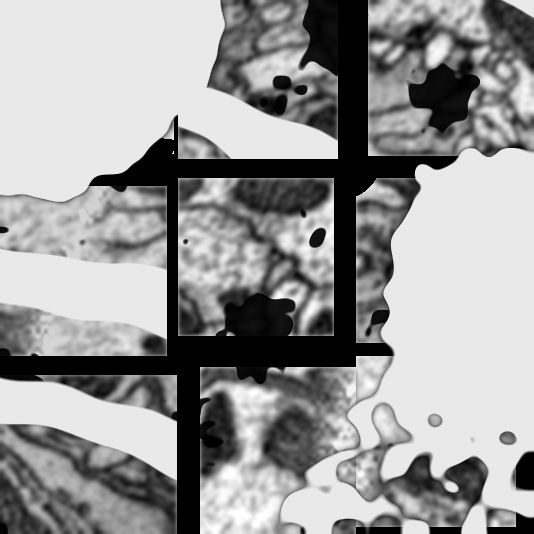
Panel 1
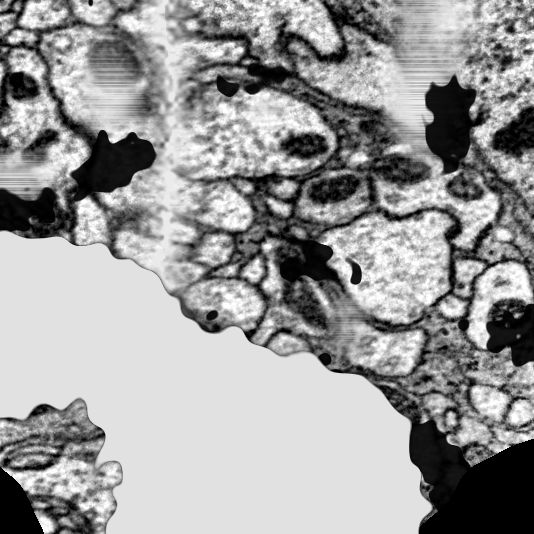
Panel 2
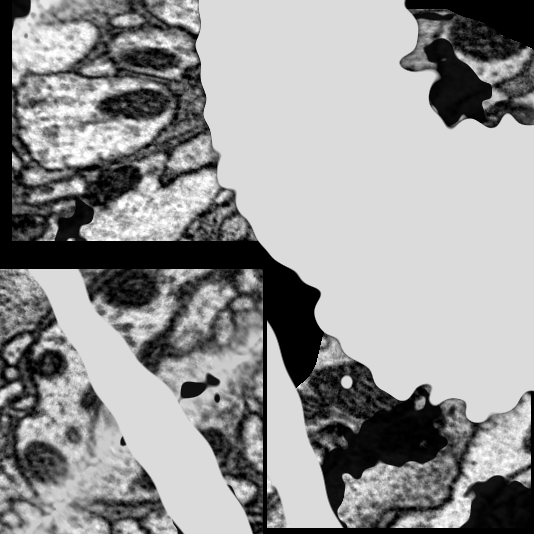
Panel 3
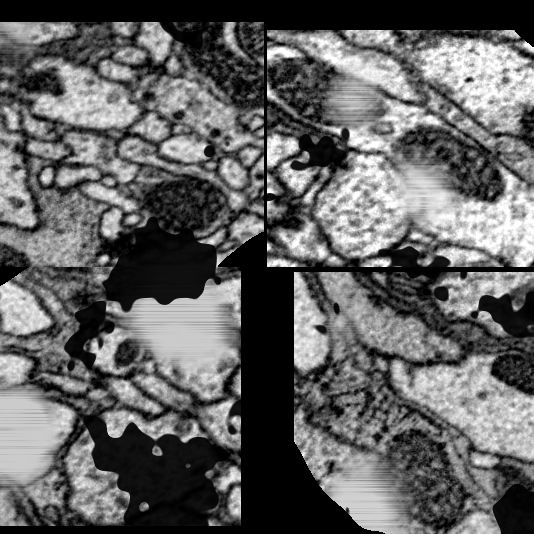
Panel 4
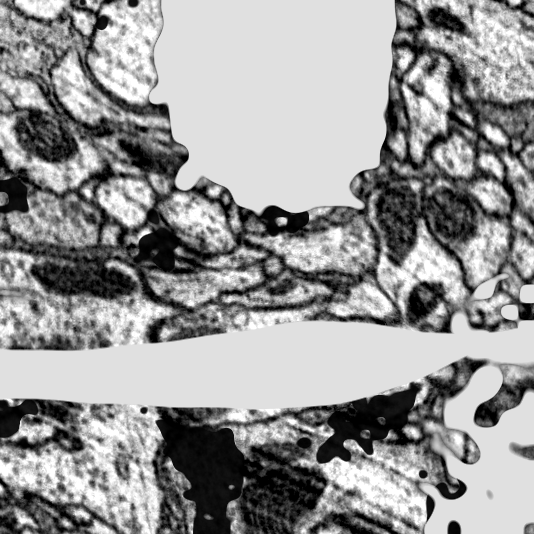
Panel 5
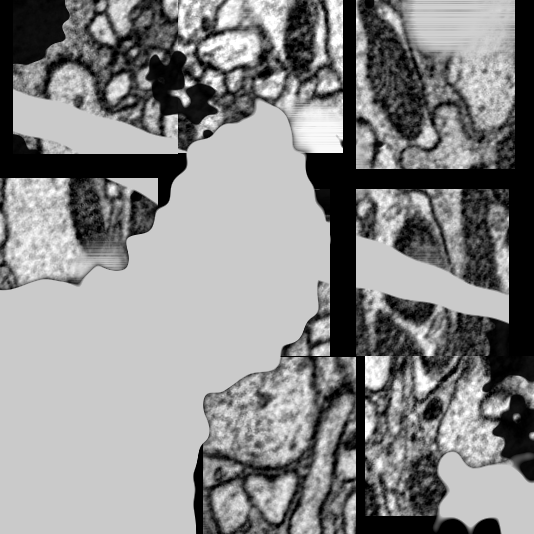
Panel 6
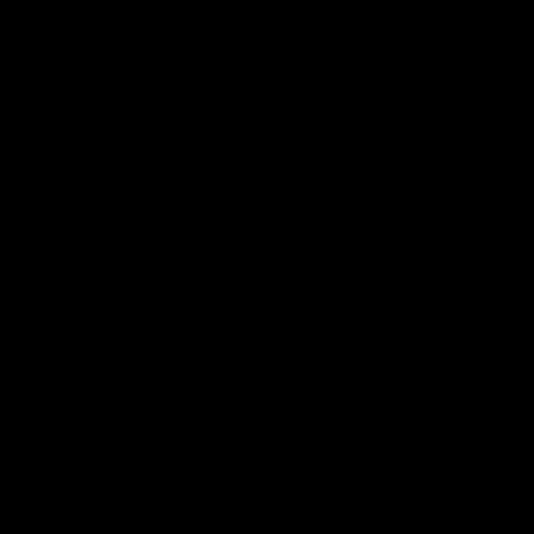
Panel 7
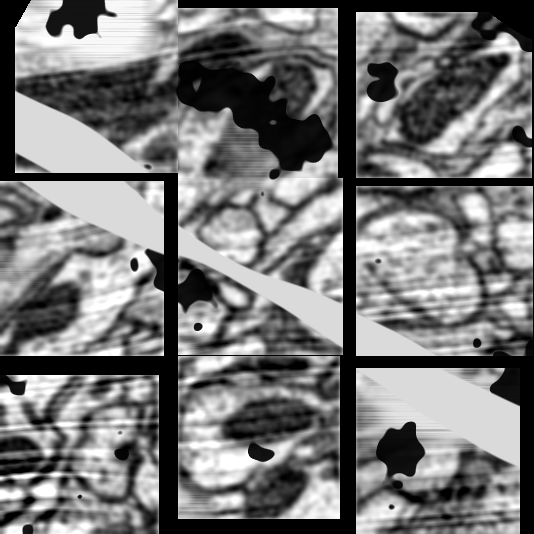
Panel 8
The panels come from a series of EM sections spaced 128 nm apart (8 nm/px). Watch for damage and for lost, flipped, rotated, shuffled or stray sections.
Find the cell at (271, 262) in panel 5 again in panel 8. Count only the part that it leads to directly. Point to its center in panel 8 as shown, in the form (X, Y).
(140, 389)

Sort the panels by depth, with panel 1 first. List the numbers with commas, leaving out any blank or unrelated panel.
1, 4, 6, 8, 3, 2, 5

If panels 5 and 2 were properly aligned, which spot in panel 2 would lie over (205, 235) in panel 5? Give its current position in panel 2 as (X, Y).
(220, 301)

